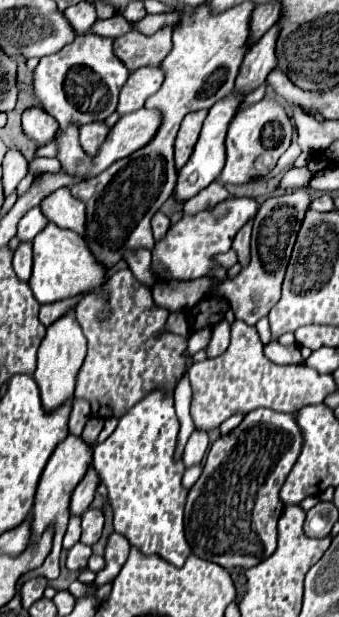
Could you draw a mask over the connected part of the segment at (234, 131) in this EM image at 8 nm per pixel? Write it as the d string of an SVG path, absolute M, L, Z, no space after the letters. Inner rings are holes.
M263 98L243 110L229 124L227 132L227 162L221 172L221 182L227 184L249 184L257 176L269 174L275 166L279 156L289 148L293 138L293 124L285 112L285 108L269 98Z

